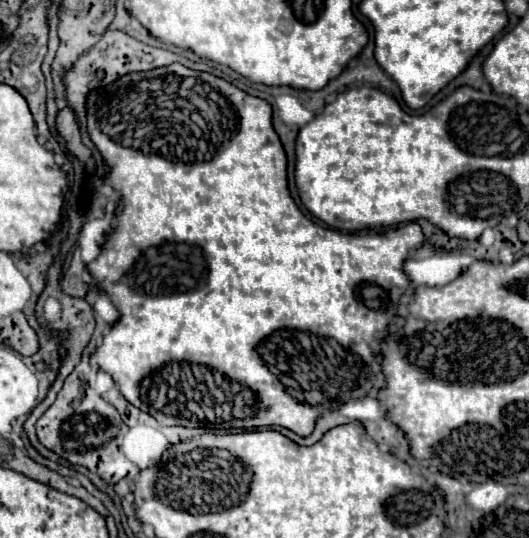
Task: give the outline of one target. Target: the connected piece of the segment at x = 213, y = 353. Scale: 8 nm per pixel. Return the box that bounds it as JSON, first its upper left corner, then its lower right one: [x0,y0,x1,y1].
[86,64,424,436]

